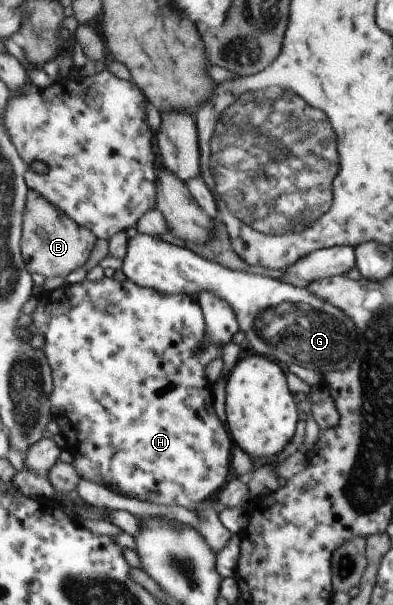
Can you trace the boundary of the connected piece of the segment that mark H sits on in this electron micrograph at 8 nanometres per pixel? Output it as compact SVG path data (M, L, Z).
M106 277L96 282L84 279L77 284L65 283L58 290L41 293L39 298L39 308L33 314L33 322L25 330L29 338L39 333L45 339L43 350L54 379L51 398L54 424L61 440L73 455L73 464L81 478L101 484L106 488L115 486L116 490L113 492L124 494L123 496L129 496L129 498L150 501L155 505L178 505L189 511L195 510L207 496L213 497L215 492L219 493L231 472L229 466L231 466L231 450L234 450L234 442L231 442L227 426L217 415L215 390L206 372L207 366L216 360L219 354L223 354L223 348L216 345L204 347L206 323L199 301L188 295L162 296L159 292L142 288L131 280L125 279L119 282L115 278Z

